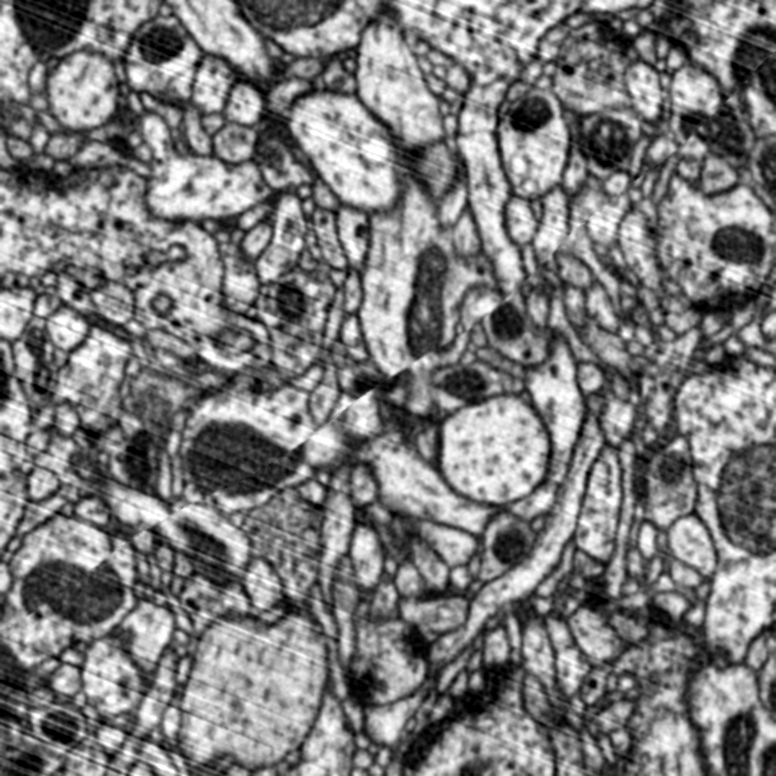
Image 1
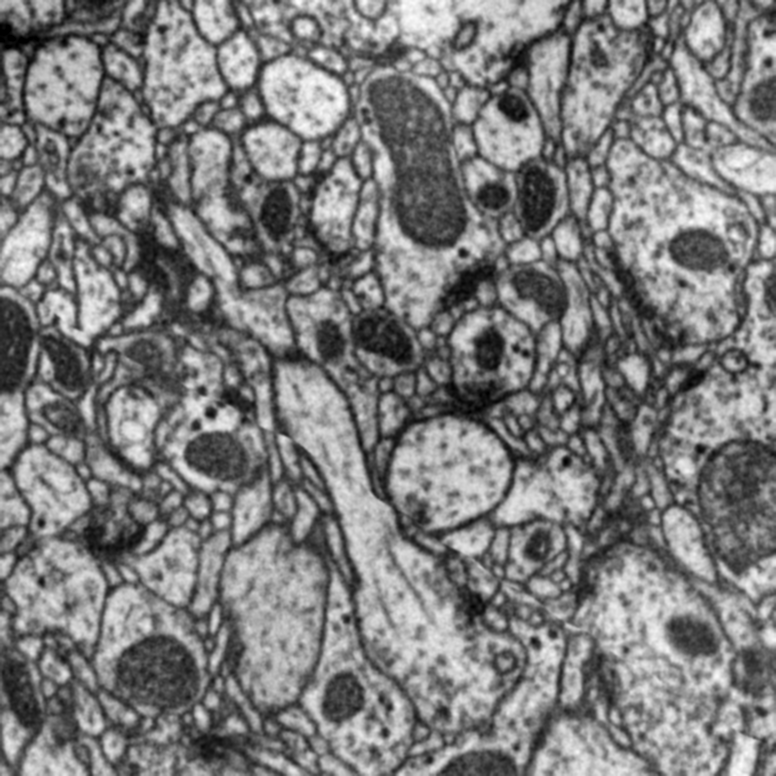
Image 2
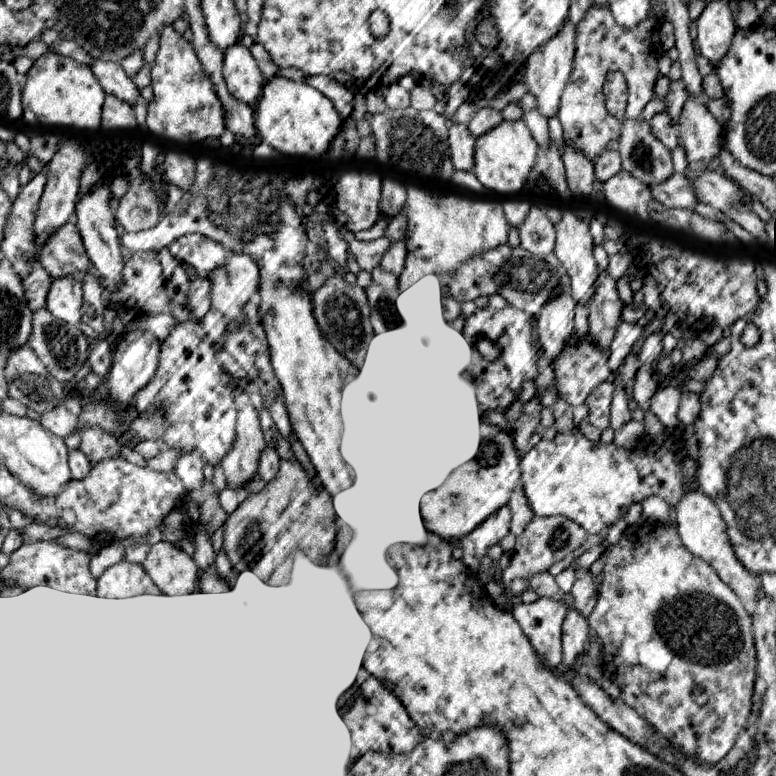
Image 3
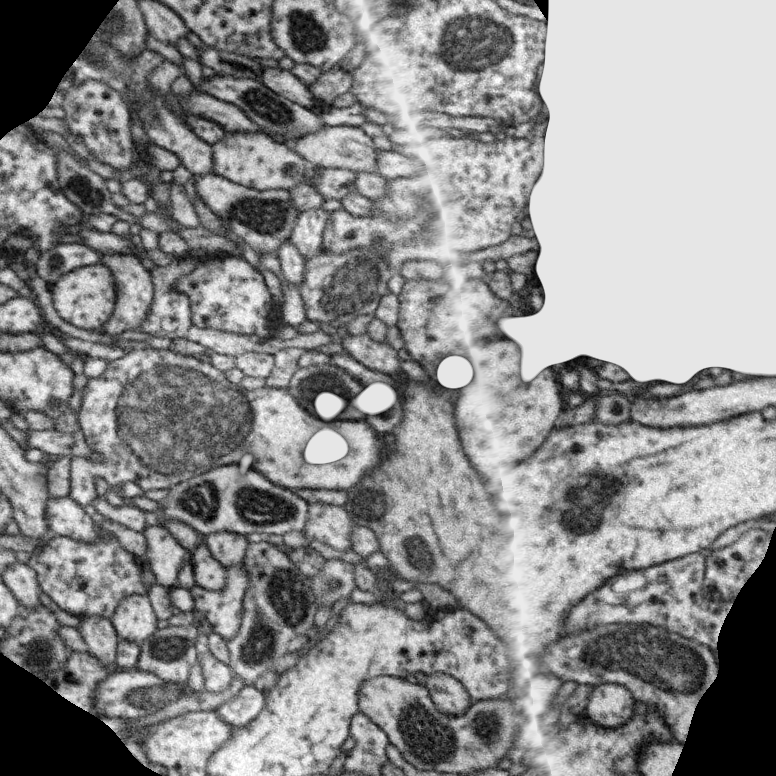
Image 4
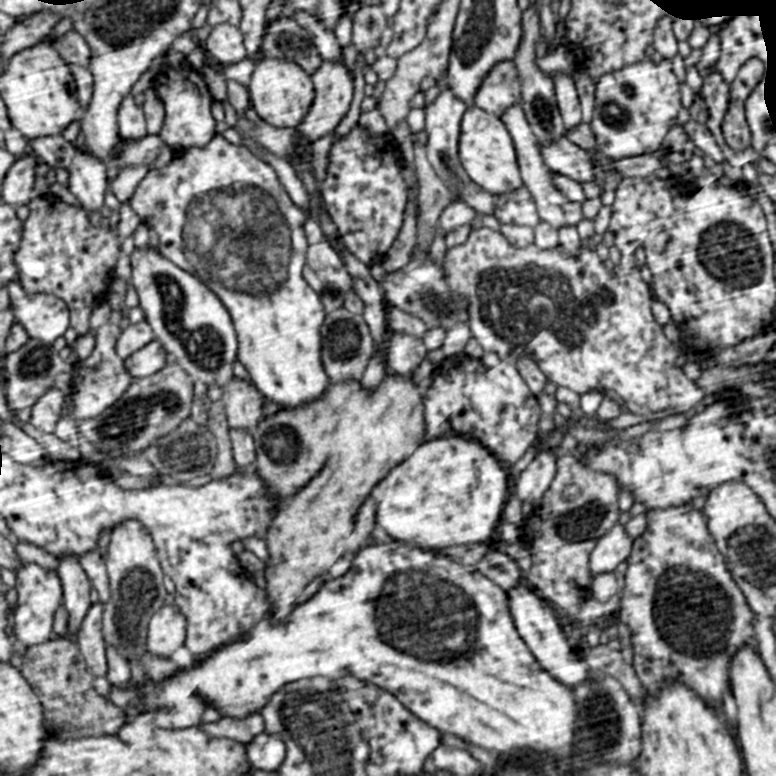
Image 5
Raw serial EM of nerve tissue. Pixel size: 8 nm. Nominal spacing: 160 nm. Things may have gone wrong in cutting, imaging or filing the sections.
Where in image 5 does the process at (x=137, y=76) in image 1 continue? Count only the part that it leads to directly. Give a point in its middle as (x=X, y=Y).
(x=186, y=102)

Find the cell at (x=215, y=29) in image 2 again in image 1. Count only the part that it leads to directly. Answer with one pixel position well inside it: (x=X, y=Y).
(x=213, y=77)

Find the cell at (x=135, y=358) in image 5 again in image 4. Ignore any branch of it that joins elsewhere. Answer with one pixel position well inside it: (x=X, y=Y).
(x=229, y=551)

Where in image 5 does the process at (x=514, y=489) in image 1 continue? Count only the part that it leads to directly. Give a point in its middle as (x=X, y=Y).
(x=450, y=491)

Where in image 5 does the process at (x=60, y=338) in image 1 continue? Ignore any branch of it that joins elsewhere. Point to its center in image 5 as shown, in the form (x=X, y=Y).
(x=46, y=317)

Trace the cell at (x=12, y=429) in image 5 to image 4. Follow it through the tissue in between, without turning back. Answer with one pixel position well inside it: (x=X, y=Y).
(x=240, y=709)

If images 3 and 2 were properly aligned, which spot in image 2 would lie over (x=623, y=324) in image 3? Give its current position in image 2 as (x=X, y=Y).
(x=609, y=340)

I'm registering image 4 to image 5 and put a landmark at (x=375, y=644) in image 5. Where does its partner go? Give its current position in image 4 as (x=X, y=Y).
(x=588, y=553)

